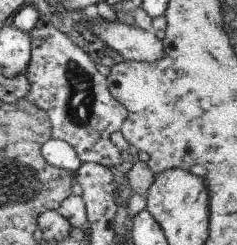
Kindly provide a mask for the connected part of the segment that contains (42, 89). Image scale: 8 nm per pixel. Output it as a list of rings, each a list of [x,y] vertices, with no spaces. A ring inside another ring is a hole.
[[[40,16],[28,36],[32,42],[26,72],[30,90],[26,92],[24,100],[46,112],[52,123],[52,139],[73,145],[80,163],[96,162],[108,168],[120,168],[122,152],[112,143],[110,136],[121,130],[128,112],[110,94],[107,78],[97,70],[89,54],[70,40],[68,34],[55,28],[47,18]]]

